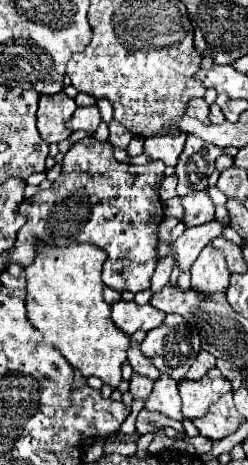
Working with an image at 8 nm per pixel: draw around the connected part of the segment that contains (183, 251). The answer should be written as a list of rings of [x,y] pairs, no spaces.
[[[212,220],[208,224],[196,226],[196,228],[188,228],[176,242],[174,242],[174,252],[178,254],[178,264],[180,270],[188,270],[194,262],[194,258],[198,258],[202,246],[206,246],[214,236],[222,234],[224,224],[218,220]]]

